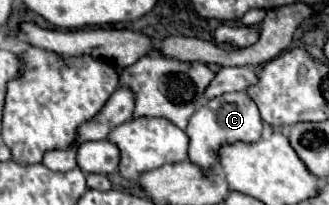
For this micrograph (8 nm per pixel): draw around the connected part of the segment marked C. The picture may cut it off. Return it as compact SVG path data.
M245 92L217 96L209 100L205 106L201 106L187 124L185 132L189 136L189 162L199 166L207 174L219 164L221 146L235 142L253 144L261 138L261 130L263 130L263 122L259 118L259 110Z

